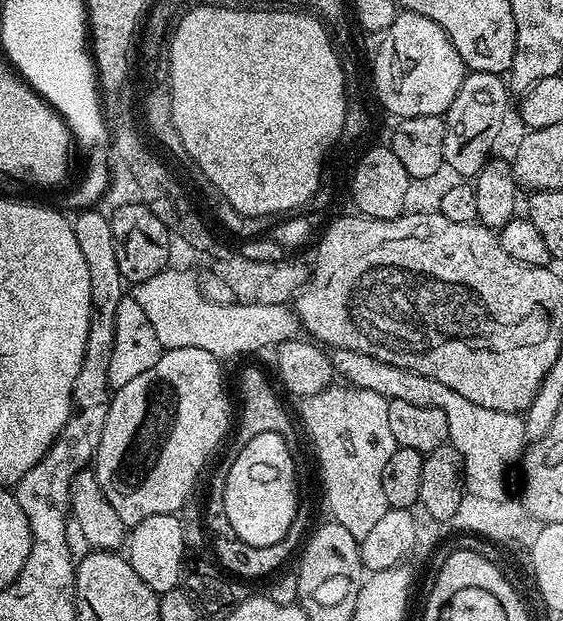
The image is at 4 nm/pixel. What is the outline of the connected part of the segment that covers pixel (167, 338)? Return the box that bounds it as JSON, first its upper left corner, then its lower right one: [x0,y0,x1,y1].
[132,267,300,359]

